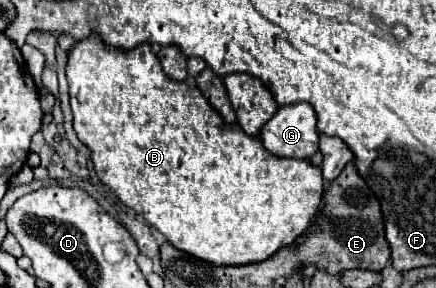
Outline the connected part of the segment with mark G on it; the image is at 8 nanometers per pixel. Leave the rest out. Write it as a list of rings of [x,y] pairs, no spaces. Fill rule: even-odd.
[[[309,103],[279,107],[263,125],[259,139],[263,147],[277,157],[309,159],[319,149],[319,131],[315,123],[317,117]]]

